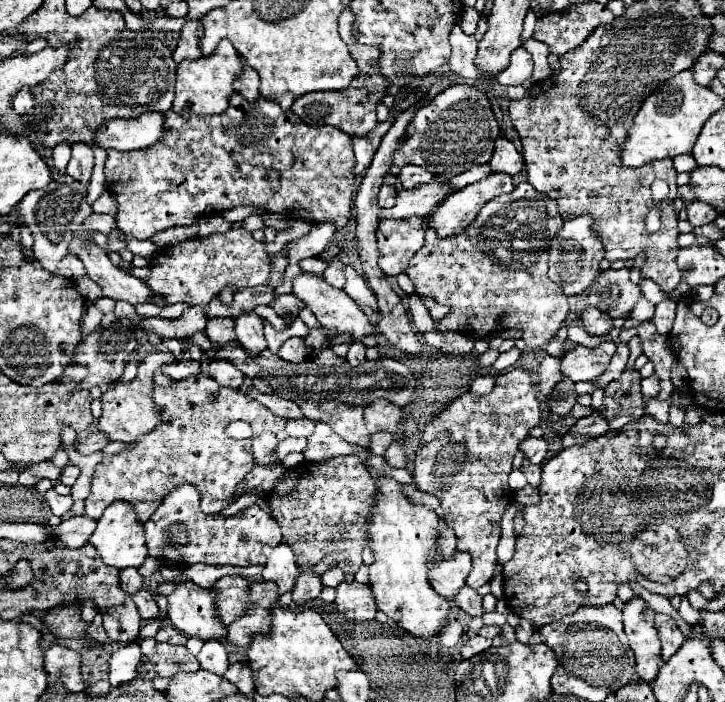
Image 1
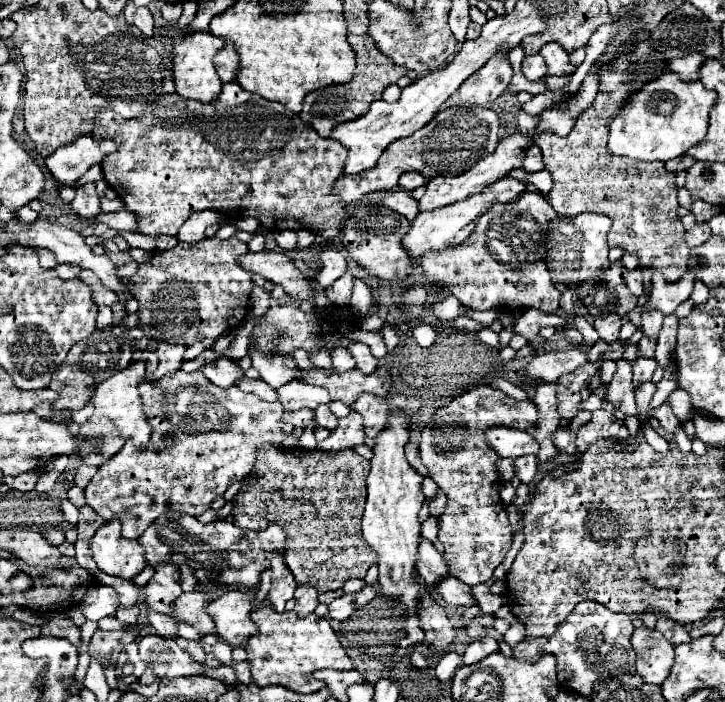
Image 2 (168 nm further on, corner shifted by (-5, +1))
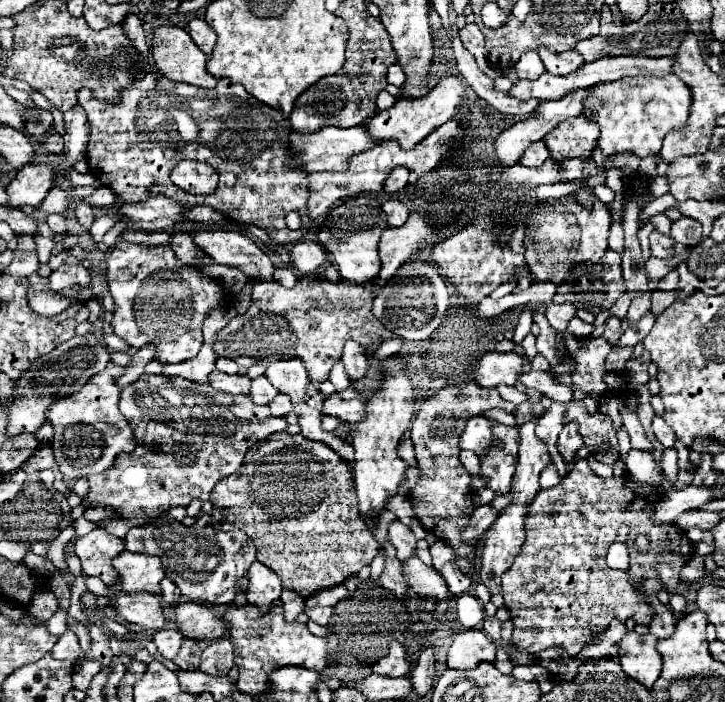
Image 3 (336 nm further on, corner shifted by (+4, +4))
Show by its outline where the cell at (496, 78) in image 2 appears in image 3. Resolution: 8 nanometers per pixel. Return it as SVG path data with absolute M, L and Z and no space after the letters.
M450 77L450 79L446 79L446 83L438 83L438 87L430 89L426 97L420 97L420 99L402 97L390 109L378 111L374 115L374 119L370 121L370 133L378 135L378 139L382 139L382 141L396 139L396 141L400 141L402 149L414 147L420 143L422 137L426 137L430 131L434 131L436 127L440 127L454 115L454 109L462 103L464 95L466 95L466 85L460 81L460 77Z

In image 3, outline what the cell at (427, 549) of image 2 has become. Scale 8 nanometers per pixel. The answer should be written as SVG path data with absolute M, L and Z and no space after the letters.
M394 521L388 527L388 537L390 537L390 543L396 547L396 551L398 551L396 555L402 563L408 561L412 555L416 555L416 537L410 527L402 525L400 521Z

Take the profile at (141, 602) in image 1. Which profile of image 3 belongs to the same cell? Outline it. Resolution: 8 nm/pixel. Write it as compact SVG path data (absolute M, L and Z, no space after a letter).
M164 629L164 631L156 631L152 635L152 639L154 639L154 643L156 643L156 647L164 659L174 659L180 645L182 645L184 635L176 629Z

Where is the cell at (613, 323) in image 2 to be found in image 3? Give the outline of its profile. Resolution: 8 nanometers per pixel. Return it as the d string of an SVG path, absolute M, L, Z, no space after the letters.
M608 317L604 321L604 333L602 333L602 337L606 337L606 341L610 345L614 345L620 339L620 335L622 335L622 331L620 331L620 319L618 317Z

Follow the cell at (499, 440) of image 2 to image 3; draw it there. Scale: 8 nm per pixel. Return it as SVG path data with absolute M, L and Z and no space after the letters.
M478 415L468 419L466 429L462 431L460 449L470 449L480 455L480 451L488 451L492 447L492 419L486 415Z

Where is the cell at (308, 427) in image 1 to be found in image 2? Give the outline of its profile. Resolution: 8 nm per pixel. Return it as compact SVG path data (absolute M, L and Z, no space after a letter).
M297 410L297 412L283 412L283 422L293 424L293 426L301 426L305 428L311 420L313 420L313 412L311 410Z

